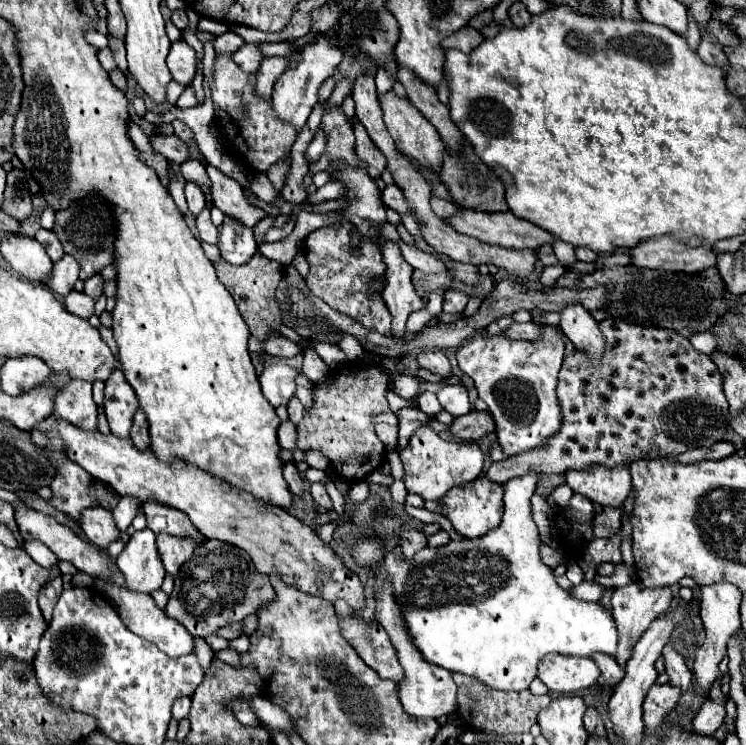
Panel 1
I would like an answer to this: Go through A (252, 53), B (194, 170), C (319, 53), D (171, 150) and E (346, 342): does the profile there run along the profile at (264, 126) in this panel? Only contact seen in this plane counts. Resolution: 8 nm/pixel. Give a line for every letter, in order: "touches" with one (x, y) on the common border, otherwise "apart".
A: touches (240, 68)
B: apart
C: touches (280, 120)
D: apart
E: apart

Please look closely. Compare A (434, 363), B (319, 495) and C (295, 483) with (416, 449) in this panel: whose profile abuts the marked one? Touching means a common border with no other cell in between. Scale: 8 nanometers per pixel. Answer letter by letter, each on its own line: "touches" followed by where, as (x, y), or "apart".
A: apart
B: apart
C: apart

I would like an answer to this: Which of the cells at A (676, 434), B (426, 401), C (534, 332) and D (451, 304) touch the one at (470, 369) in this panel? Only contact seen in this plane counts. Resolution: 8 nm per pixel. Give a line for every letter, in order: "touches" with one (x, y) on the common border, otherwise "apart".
A: touches (562, 418)
B: apart
C: touches (525, 339)
D: apart

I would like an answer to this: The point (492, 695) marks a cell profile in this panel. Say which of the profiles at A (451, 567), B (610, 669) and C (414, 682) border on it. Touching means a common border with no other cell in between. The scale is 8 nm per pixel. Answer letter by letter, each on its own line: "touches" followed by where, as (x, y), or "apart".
A: touches (488, 684)
B: apart
C: touches (456, 692)

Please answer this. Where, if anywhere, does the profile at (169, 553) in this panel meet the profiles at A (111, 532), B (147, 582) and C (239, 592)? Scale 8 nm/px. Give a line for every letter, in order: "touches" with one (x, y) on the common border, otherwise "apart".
A: apart
B: touches (159, 554)
C: touches (188, 558)

